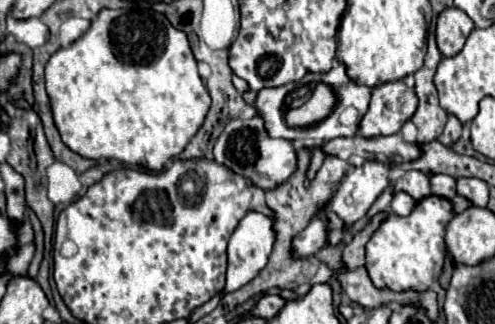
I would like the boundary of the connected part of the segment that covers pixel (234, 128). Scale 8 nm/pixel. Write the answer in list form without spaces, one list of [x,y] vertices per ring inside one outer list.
[[[261,117],[229,121],[219,139],[215,141],[213,155],[217,163],[249,179],[253,187],[259,187],[263,191],[277,189],[279,185],[287,183],[291,175],[297,171],[297,151],[293,143],[269,137],[269,133],[265,133],[265,121],[261,121]]]

